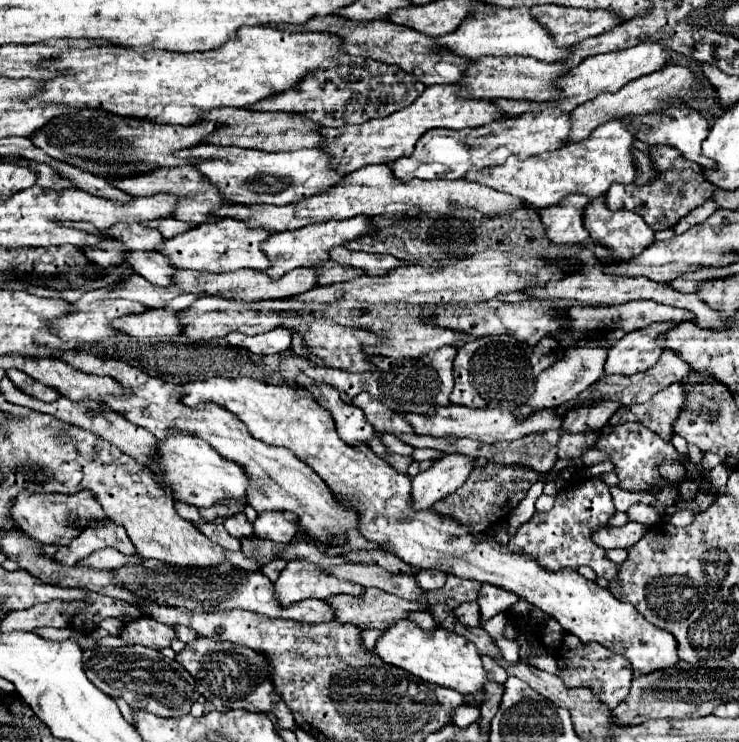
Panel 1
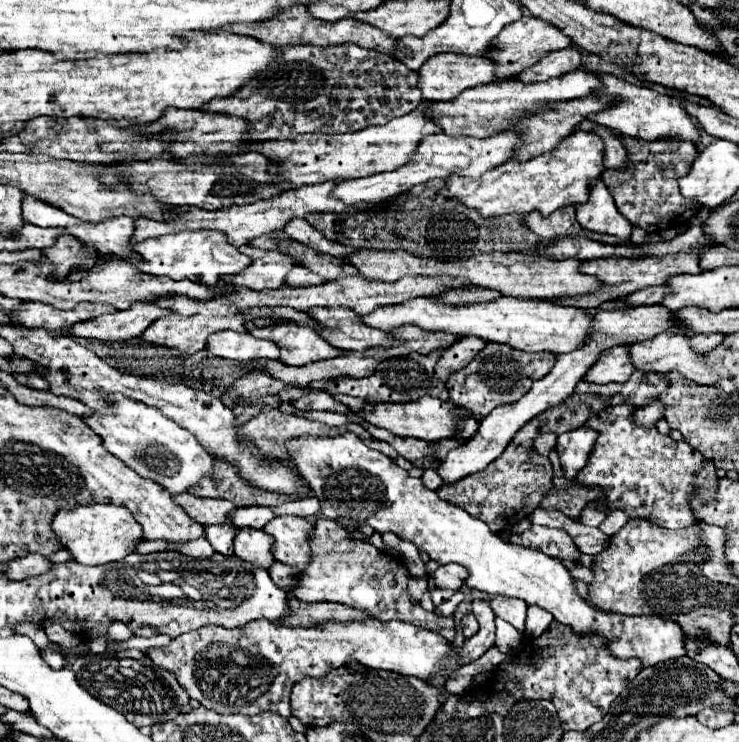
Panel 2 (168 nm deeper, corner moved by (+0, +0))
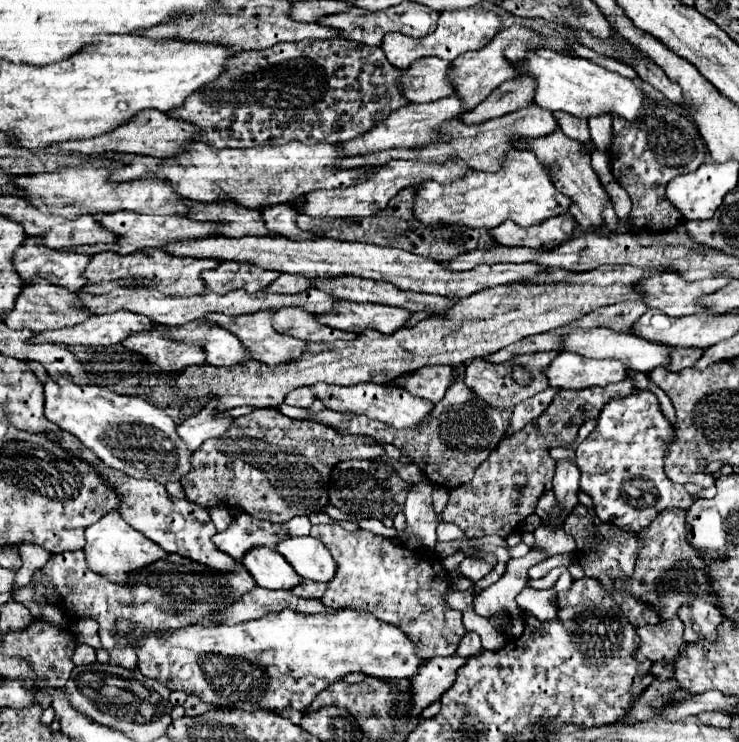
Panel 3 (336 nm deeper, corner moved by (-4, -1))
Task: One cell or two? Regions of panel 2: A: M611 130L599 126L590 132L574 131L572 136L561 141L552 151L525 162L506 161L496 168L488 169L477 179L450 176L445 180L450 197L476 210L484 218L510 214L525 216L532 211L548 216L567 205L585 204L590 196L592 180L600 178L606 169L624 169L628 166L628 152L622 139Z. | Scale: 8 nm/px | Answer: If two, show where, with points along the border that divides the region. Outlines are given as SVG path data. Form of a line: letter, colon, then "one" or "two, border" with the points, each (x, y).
A: two, border (589, 132), (595, 133), (603, 142), (603, 165), (606, 168)

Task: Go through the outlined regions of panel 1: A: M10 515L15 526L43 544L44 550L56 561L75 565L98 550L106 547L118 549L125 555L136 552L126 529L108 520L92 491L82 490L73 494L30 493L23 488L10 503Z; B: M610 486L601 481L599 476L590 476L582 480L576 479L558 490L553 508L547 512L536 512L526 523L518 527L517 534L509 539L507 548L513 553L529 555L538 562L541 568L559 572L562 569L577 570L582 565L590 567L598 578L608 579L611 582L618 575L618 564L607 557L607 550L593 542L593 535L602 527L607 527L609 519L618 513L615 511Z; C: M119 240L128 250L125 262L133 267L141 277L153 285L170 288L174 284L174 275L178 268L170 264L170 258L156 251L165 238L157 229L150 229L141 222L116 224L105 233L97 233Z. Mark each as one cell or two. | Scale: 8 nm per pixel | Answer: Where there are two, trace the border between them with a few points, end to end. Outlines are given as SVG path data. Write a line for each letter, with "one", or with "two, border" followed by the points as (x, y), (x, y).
A: two, border (107, 520), (92, 519), (65, 545), (47, 543), (44, 546)
B: one
C: one

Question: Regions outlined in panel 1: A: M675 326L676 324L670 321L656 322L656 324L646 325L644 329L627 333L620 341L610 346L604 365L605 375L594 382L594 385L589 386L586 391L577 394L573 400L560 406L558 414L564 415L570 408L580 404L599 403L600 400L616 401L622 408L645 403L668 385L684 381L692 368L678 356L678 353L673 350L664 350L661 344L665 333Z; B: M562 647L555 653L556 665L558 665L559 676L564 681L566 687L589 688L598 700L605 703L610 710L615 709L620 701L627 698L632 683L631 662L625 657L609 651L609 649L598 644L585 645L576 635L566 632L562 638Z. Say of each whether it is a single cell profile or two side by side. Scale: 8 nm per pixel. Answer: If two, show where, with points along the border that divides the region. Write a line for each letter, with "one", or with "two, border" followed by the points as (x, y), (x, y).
A: two, border (663, 349), (656, 361), (643, 371), (632, 374), (607, 373), (605, 375)
B: one

